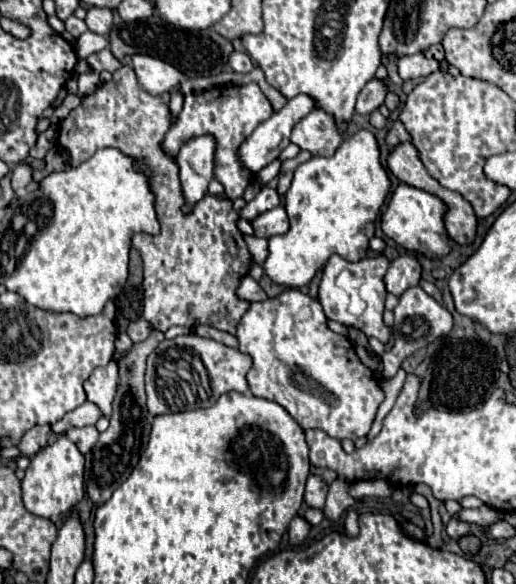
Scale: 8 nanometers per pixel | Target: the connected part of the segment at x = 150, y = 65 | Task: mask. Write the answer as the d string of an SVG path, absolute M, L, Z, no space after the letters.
M134 54L132 68L138 76L140 86L150 94L170 92L184 80L184 74L178 68L148 54Z

